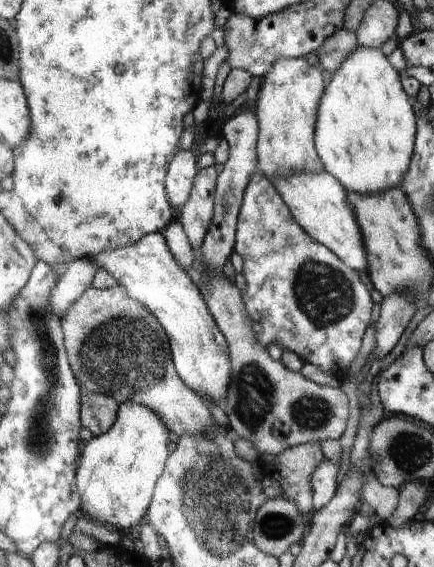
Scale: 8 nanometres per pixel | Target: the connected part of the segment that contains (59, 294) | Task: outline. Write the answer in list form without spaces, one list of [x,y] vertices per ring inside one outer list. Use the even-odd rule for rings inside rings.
[[[89,258],[74,260],[68,264],[67,271],[60,275],[50,295],[53,311],[62,319],[70,314],[70,309],[93,287],[98,273],[96,261]]]

